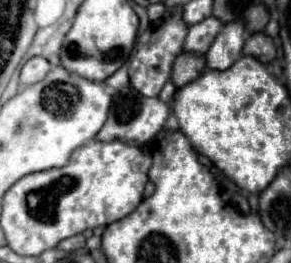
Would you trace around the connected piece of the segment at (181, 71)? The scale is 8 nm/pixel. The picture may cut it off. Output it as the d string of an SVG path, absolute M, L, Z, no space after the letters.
M179 53L173 63L173 83L177 87L183 87L185 83L197 79L205 71L205 55L195 53Z

